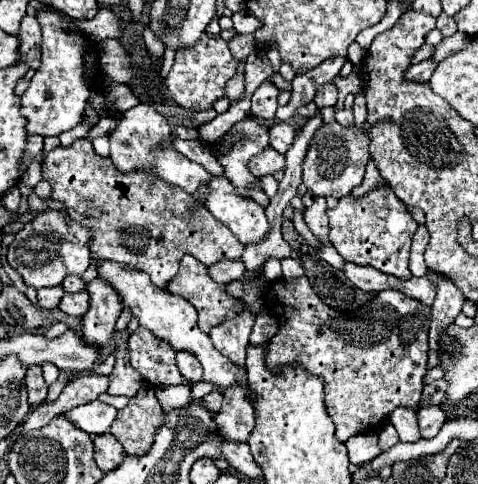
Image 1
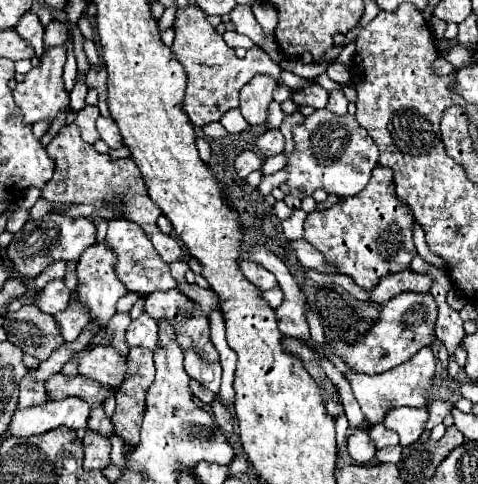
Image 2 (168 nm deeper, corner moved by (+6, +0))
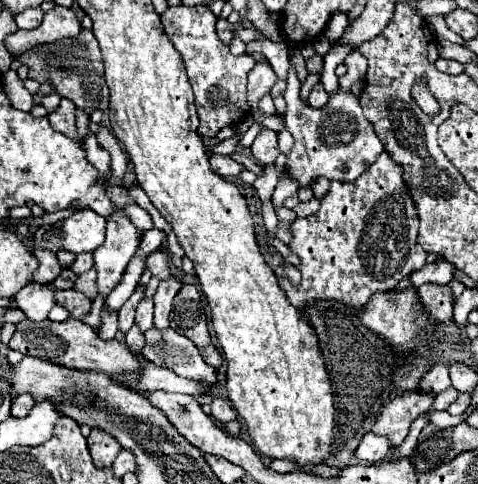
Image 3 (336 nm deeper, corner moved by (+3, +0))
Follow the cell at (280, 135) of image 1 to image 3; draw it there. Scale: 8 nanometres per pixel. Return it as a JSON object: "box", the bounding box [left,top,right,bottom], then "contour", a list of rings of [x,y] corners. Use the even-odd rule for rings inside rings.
{"box":[252,129,280,165],"contour":[[[262,129],[258,133],[258,137],[254,139],[252,143],[252,155],[256,157],[256,161],[260,165],[268,165],[268,163],[274,163],[276,157],[280,155],[280,149],[278,149],[278,137],[276,137],[276,131],[270,131],[270,129]]]}

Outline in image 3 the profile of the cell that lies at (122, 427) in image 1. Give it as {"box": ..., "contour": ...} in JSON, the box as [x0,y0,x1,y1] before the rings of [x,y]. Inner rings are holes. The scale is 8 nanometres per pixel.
{"box":[126,325,144,353],"contour":[[[132,325],[132,329],[126,333],[126,345],[128,349],[132,349],[132,353],[140,353],[140,349],[144,347],[144,335],[136,325]]]}

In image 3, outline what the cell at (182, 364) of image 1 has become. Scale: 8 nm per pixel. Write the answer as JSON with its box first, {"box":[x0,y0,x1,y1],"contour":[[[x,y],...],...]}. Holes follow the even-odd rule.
{"box":[210,399,238,425],"contour":[[[212,399],[210,407],[212,407],[212,417],[214,417],[220,425],[226,425],[226,423],[238,419],[236,411],[234,411],[234,409],[230,407],[230,403],[224,401],[224,399]]]}

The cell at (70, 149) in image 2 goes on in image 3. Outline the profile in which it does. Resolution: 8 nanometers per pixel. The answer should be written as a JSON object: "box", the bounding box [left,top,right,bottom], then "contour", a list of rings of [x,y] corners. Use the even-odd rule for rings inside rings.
{"box":[48,99,78,141],"contour":[[[62,99],[60,105],[52,113],[48,113],[48,121],[50,121],[52,129],[56,129],[58,133],[64,133],[64,135],[72,137],[74,141],[78,141],[76,139],[74,113],[76,113],[76,105],[72,105],[72,101],[68,101],[68,99]]]}

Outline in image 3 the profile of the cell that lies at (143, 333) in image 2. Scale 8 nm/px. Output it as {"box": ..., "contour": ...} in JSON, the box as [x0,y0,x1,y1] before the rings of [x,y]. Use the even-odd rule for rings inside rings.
{"box":[136,297,154,331],"contour":[[[144,297],[136,309],[136,325],[146,331],[150,327],[154,327],[152,323],[152,317],[154,317],[154,303],[152,303],[152,297]]]}

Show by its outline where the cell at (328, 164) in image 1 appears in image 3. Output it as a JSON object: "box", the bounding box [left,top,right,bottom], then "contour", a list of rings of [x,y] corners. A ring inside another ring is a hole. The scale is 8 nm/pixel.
{"box":[284,65,384,185],"contour":[[[292,65],[286,81],[284,121],[294,137],[294,145],[286,157],[286,173],[300,185],[310,185],[318,177],[326,177],[330,181],[354,181],[360,177],[360,173],[364,173],[378,159],[378,155],[384,151],[384,145],[378,139],[372,123],[368,123],[364,117],[358,97],[350,91],[338,89],[330,95],[324,107],[312,109],[300,99],[300,81]]]}

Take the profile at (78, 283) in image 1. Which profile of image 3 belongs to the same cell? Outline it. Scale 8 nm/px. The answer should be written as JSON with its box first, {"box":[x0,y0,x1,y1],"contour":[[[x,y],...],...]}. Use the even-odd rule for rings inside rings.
{"box":[72,253,94,275],"contour":[[[80,253],[80,255],[76,257],[74,265],[72,265],[72,271],[74,271],[76,275],[80,275],[80,273],[84,273],[84,271],[92,269],[92,265],[94,265],[94,259],[92,259],[92,253]]]}

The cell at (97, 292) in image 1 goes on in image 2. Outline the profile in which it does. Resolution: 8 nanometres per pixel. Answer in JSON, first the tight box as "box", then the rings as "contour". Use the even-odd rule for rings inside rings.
{"box":[77,245,127,331],"contour":[[[91,245],[89,249],[85,249],[85,253],[81,255],[79,263],[77,263],[77,299],[89,309],[91,315],[91,323],[95,323],[101,331],[107,327],[107,323],[111,321],[111,317],[115,315],[115,303],[127,295],[125,285],[121,285],[121,281],[115,275],[113,269],[113,255],[109,253],[107,245]]]}

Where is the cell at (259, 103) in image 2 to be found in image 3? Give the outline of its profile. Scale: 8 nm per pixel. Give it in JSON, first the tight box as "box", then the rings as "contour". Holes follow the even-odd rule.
{"box":[248,61,278,113],"contour":[[[266,61],[256,63],[256,67],[248,73],[248,103],[252,107],[252,113],[258,109],[260,97],[270,93],[276,79],[278,79],[276,73],[272,71],[272,67]]]}

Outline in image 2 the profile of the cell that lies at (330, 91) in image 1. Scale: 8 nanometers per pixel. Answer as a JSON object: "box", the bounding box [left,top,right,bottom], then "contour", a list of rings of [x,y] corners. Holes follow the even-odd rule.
{"box":[289,85,329,109],"contour":[[[309,85],[301,91],[297,89],[289,89],[291,93],[291,99],[297,103],[297,105],[311,105],[315,109],[323,109],[327,105],[327,99],[329,99],[329,93],[321,87],[321,85]]]}

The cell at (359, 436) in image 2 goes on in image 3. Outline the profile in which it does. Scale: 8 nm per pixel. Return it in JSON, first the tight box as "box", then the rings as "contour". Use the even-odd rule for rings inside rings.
{"box":[356,433,392,465],"contour":[[[366,433],[362,437],[358,449],[356,449],[356,457],[362,459],[364,463],[370,463],[372,465],[372,463],[382,461],[388,455],[390,447],[392,445],[390,445],[390,441],[386,437],[376,435],[376,433]]]}

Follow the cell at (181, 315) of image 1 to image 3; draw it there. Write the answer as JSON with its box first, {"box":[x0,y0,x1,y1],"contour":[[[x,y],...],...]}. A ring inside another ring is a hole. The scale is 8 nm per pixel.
{"box":[170,285,222,369],"contour":[[[182,285],[178,295],[174,297],[174,309],[170,313],[170,327],[176,333],[188,337],[204,357],[208,365],[220,369],[222,357],[210,341],[210,333],[206,327],[206,315],[200,299],[200,291],[196,285]]]}

